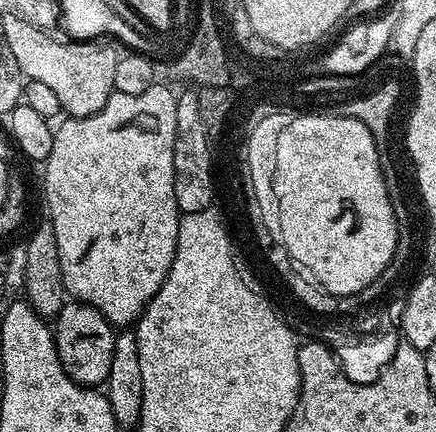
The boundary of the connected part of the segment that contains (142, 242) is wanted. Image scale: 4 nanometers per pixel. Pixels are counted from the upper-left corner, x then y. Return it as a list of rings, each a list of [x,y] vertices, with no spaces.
[[[113,91],[106,105],[98,109],[98,113],[81,119],[65,118],[63,120],[65,123],[55,128],[52,136],[52,152],[43,164],[44,199],[48,202],[49,215],[47,218],[54,229],[54,241],[58,241],[58,261],[62,265],[65,292],[73,300],[89,303],[91,307],[98,309],[98,313],[102,313],[102,317],[106,317],[106,321],[116,329],[124,329],[135,324],[144,314],[144,308],[166,281],[178,245],[178,225],[182,214],[174,197],[174,173],[170,173],[170,151],[166,151],[166,141],[154,141],[154,137],[134,137],[132,119],[134,119],[134,94]]]

